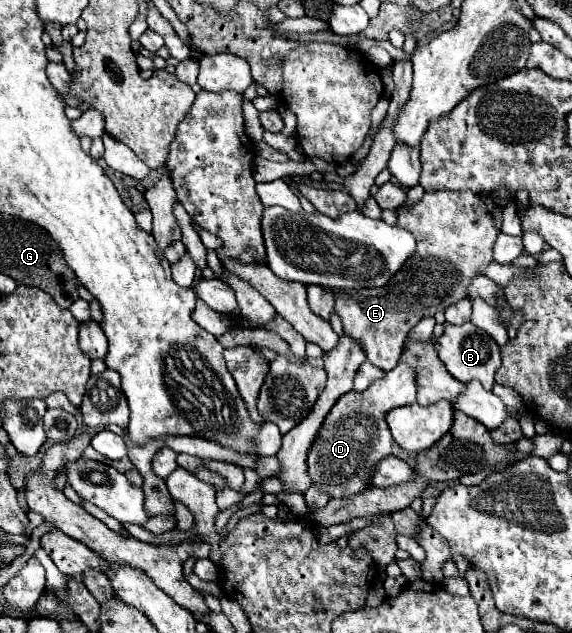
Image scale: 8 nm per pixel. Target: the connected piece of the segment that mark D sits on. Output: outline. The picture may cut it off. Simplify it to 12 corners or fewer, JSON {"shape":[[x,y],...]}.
{"shape":[[399,362],[347,392],[307,456],[331,498],[369,486],[391,454],[385,414],[413,404],[417,372]]}

